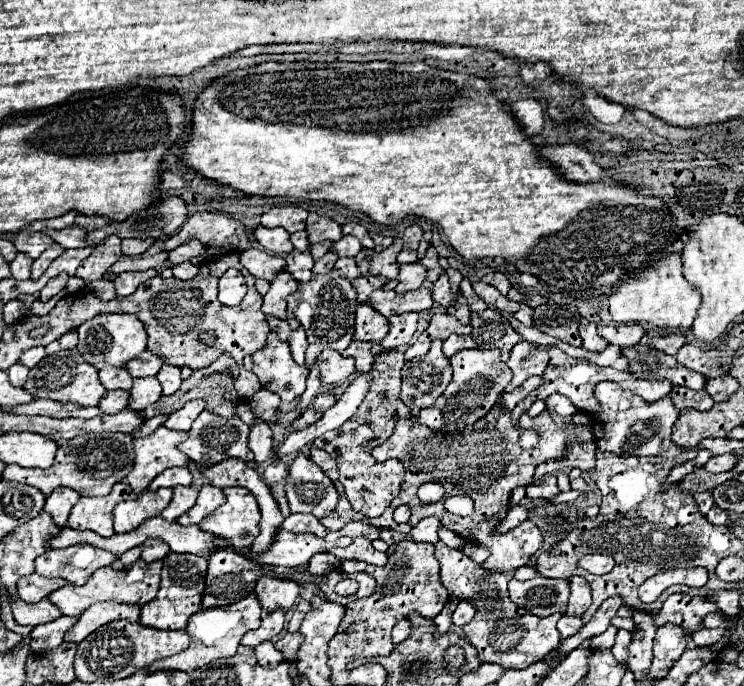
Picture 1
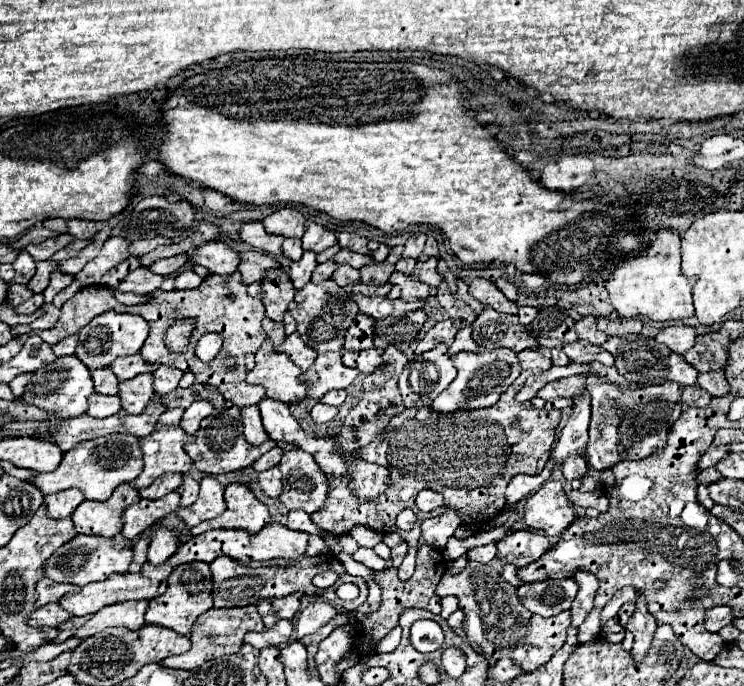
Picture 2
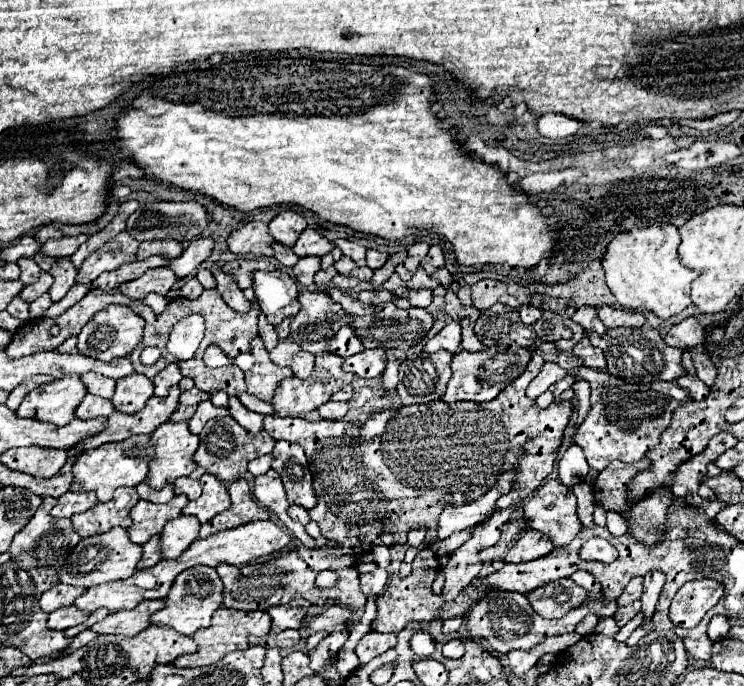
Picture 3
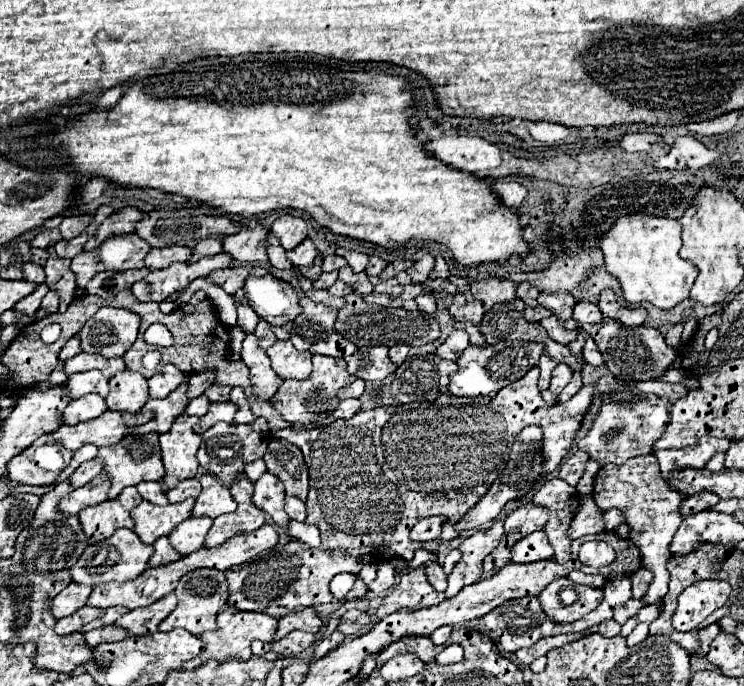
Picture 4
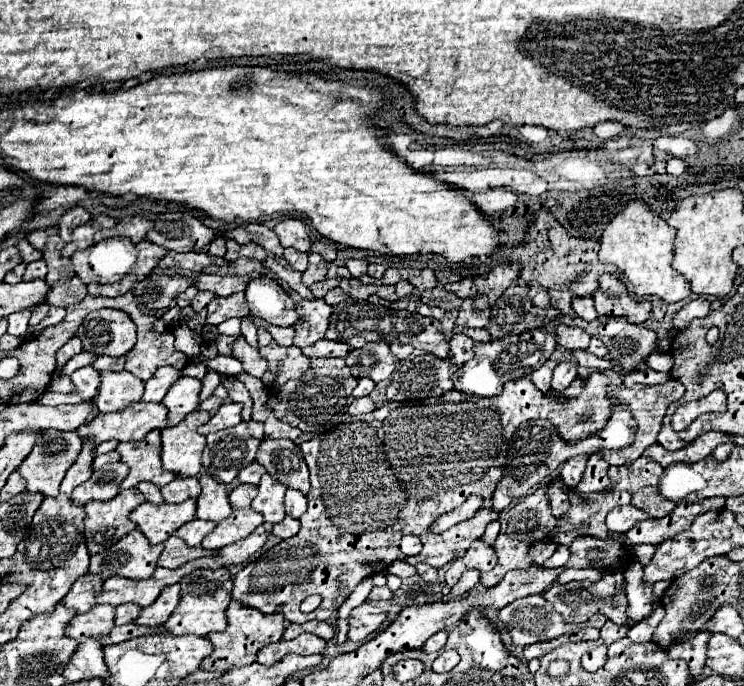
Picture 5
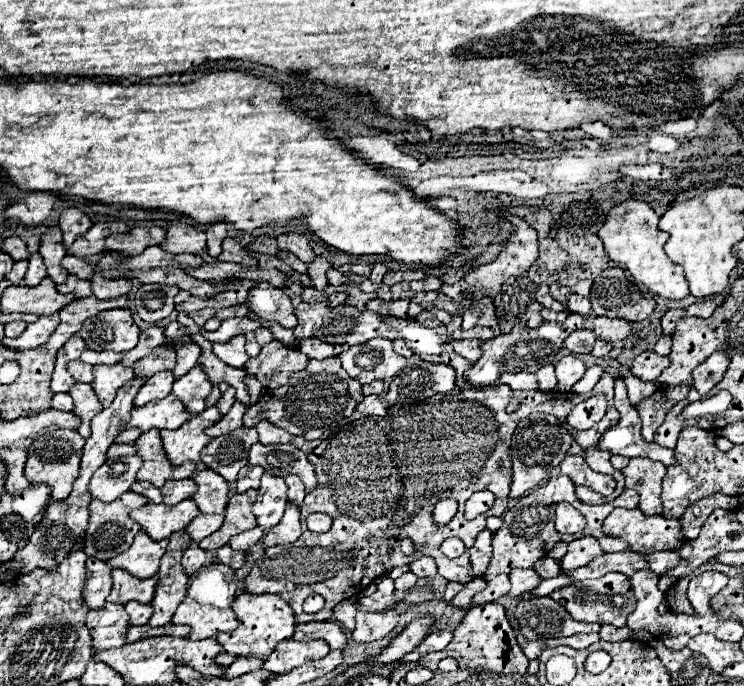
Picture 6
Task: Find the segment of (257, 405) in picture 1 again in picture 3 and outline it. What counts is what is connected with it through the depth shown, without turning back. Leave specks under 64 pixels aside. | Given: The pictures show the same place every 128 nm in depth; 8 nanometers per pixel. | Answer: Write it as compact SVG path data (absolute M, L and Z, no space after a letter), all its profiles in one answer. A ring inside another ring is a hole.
M534 354L528 362L524 374L516 378L516 382L508 384L498 398L486 404L472 404L472 402L454 402L444 404L442 400L424 404L424 406L404 406L400 410L386 410L378 412L368 418L364 424L356 422L308 422L304 418L280 418L278 414L264 416L264 430L274 440L292 440L300 444L308 456L312 474L314 474L314 488L318 496L316 508L310 510L310 518L318 524L323 536L328 540L338 542L338 548L318 548L310 550L312 554L286 554L280 560L278 574L268 576L246 576L240 566L220 564L216 566L218 576L222 578L224 592L222 592L222 606L234 610L266 610L268 606L286 604L294 598L306 598L312 604L326 604L328 600L340 602L348 608L362 608L366 604L364 594L352 592L350 588L344 590L320 590L314 586L316 574L320 570L338 570L346 566L354 566L362 552L372 550L378 544L392 546L392 544L406 544L406 534L416 522L432 522L432 536L436 536L436 520L440 516L440 508L444 504L468 504L474 502L478 496L486 494L492 484L500 480L500 476L508 470L516 470L517 478L513 489L502 495L496 502L497 509L504 509L512 505L520 505L527 496L534 492L540 482L553 470L556 450L562 442L564 428L572 414L570 402L554 404L550 408L538 408L534 400L528 400L524 390L532 378L538 376L540 368L544 366L544 358Z

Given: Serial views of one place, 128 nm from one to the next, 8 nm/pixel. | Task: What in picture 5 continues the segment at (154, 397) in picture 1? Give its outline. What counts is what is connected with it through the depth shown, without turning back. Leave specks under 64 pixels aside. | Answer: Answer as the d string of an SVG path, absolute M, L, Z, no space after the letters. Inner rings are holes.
M102 372L102 386L96 398L100 412L120 412L142 400L144 382L132 372Z

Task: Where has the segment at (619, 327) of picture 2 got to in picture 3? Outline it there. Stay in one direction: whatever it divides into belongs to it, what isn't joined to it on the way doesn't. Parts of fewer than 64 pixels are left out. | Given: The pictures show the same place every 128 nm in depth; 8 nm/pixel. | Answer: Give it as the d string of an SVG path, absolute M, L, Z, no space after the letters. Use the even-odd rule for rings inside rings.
M602 306L598 308L600 320L606 328L616 328L616 326L624 326L624 328L640 328L646 318L640 312L630 312L630 310L616 310L610 306Z

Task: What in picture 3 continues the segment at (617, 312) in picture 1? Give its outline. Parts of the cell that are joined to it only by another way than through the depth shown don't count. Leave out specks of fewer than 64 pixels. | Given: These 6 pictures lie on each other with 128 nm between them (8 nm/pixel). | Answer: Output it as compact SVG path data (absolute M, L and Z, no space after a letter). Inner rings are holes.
M652 224L646 228L632 228L630 232L618 234L608 244L608 252L604 254L602 266L606 272L606 284L622 308L626 308L626 310L648 310L648 312L654 312L658 318L666 320L674 314L680 314L684 308L688 308L692 304L690 284L694 282L698 272L688 270L680 262L678 244L680 244L680 234L678 234L678 228L672 224Z

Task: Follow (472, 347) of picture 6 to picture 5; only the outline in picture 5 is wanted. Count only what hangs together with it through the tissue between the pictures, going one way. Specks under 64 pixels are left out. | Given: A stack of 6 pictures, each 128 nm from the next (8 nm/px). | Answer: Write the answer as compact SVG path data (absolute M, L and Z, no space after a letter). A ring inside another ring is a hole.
M454 334L452 340L450 340L450 362L456 364L456 366L462 366L466 360L470 360L474 356L472 352L472 346L474 346L474 340L468 338L466 334Z

